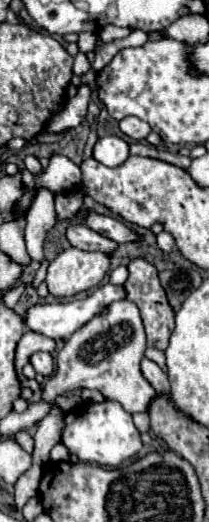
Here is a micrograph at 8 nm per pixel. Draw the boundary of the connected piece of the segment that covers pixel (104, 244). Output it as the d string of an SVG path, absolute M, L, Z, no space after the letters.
M70 223L66 229L66 239L70 241L72 247L84 249L84 251L104 251L104 253L114 253L116 243L102 237L100 233L88 229L82 223Z

